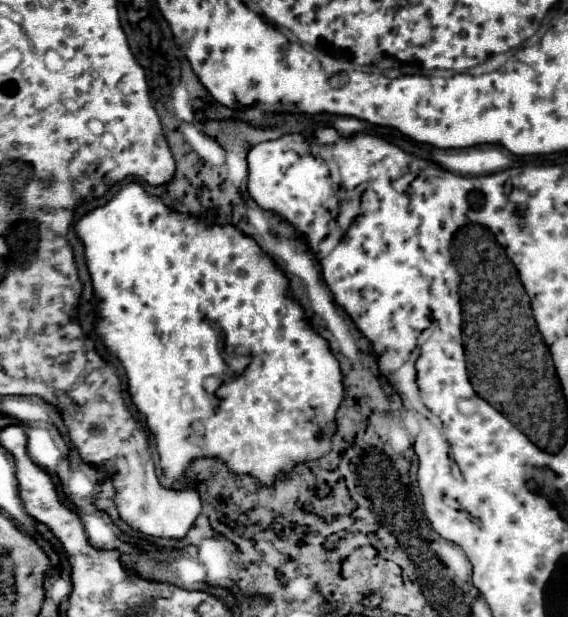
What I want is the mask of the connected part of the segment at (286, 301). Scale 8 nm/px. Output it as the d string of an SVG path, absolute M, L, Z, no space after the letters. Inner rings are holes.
M129 182L119 188L119 192L103 206L83 214L75 224L75 234L83 242L85 248L85 264L93 282L93 294L95 294L95 334L101 338L107 352L111 352L125 368L127 374L127 390L131 394L131 400L137 408L137 412L145 418L147 428L157 440L157 452L159 452L159 464L163 470L163 476L169 480L181 480L185 476L185 470L191 466L197 458L217 458L221 464L229 468L233 474L247 474L255 478L261 486L271 488L277 480L287 476L297 464L307 464L311 460L317 460L323 456L321 446L317 440L331 440L337 432L335 424L335 412L341 406L345 398L345 386L343 386L343 374L339 368L339 360L329 350L329 344L323 336L319 336L313 326L305 320L303 306L289 296L287 286L289 280L283 274L275 262L263 254L259 244L237 230L231 224L217 224L209 216L191 216L173 210L171 206L163 204L161 198L147 194L147 190L139 182ZM227 350L249 350L251 352L251 364L237 374L235 378L229 376L223 380L223 384L215 390L215 394L209 394L205 388L205 380L209 376L223 376L227 372Z

